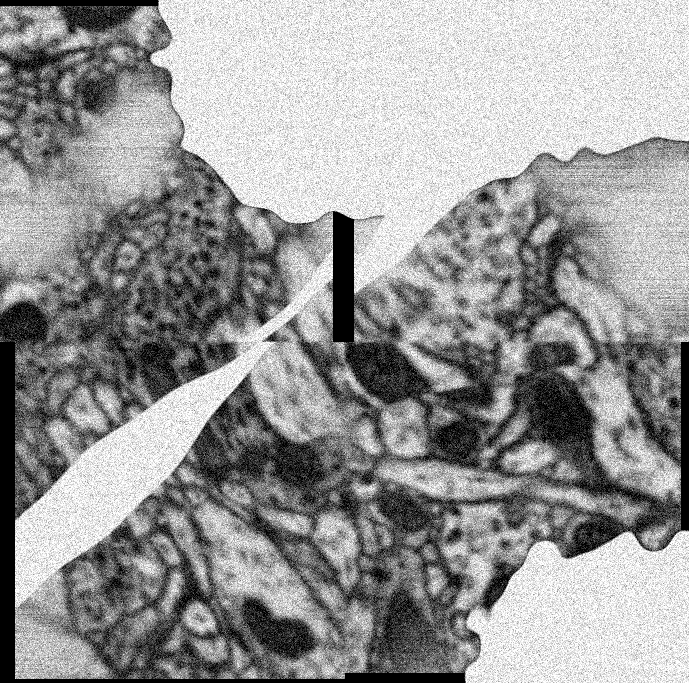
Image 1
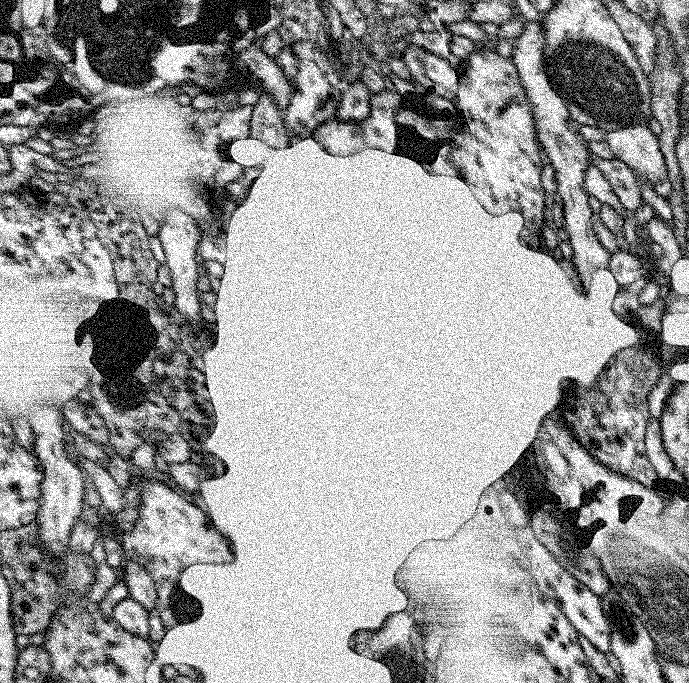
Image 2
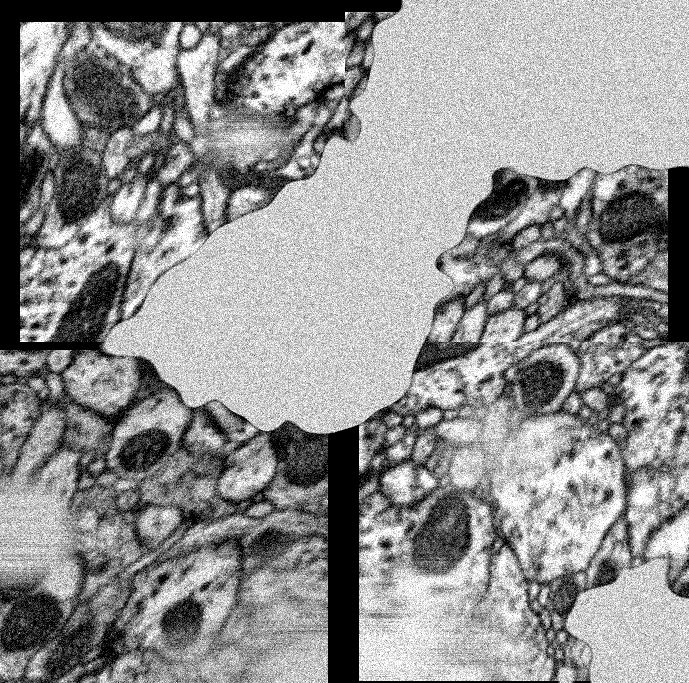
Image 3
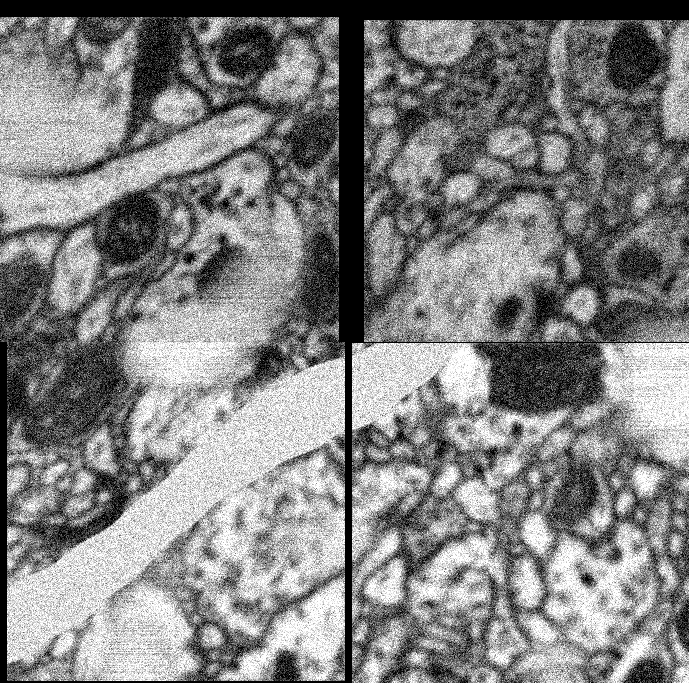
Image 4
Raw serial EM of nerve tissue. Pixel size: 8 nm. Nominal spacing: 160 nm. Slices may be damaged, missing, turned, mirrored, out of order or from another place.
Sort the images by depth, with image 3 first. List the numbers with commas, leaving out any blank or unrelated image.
3, 4, 1, 2

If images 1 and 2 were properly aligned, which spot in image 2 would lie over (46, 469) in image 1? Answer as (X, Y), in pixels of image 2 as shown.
(95, 518)

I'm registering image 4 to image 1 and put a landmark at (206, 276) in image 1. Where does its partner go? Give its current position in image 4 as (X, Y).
(435, 659)

